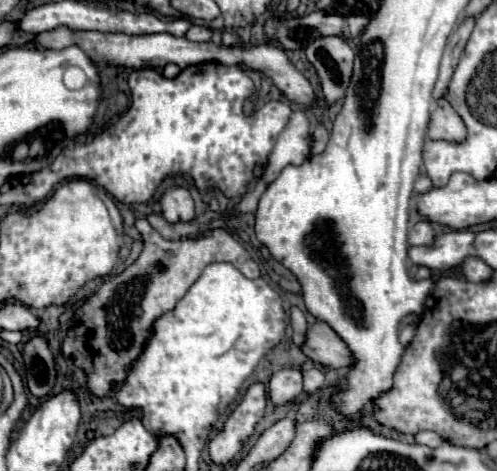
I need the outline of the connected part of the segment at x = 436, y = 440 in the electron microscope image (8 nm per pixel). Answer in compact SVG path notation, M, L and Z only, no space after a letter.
M417 432L415 434L415 442L423 444L423 446L429 446L429 448L437 448L437 446L443 444L439 434L435 434L435 432Z

